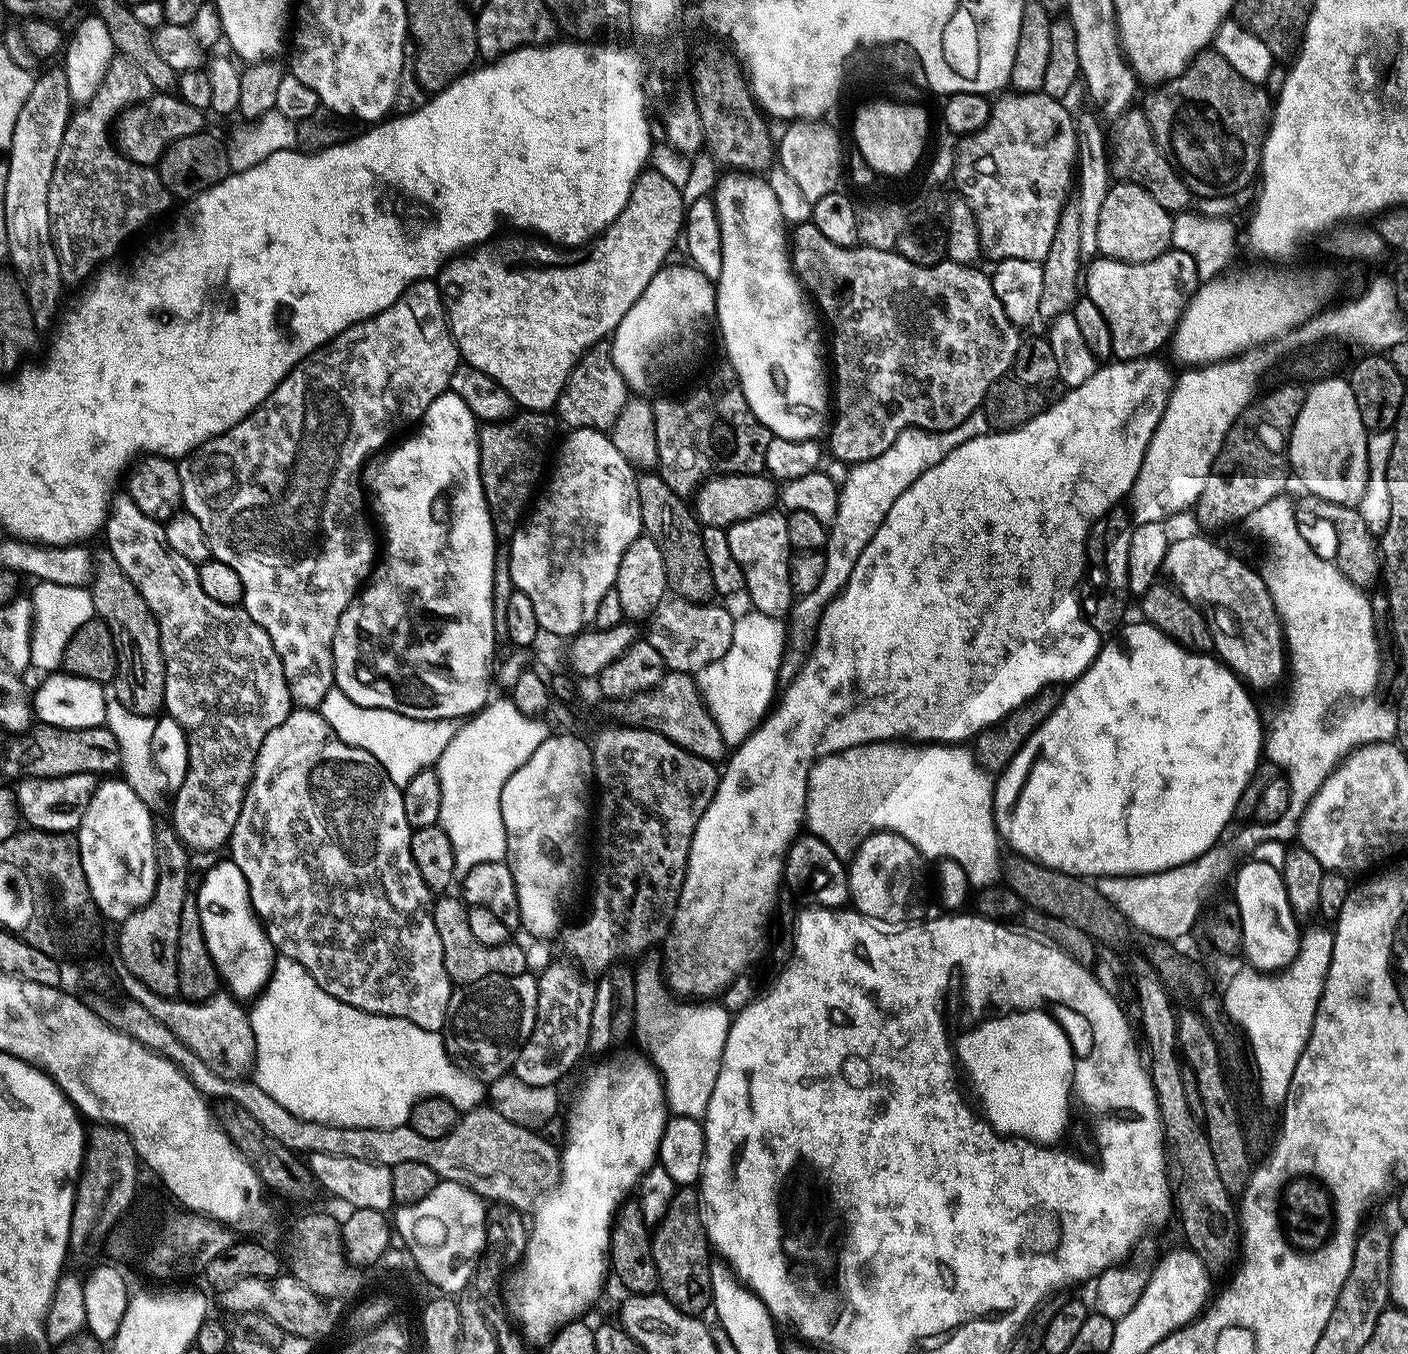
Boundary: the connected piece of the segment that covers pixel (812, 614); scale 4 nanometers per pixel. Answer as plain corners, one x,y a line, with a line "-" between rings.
836,524
831,525
828,543
823,549
826,571
822,574
822,582
818,582
818,590
810,590
810,594
799,597
786,617
784,654
780,657
779,679
781,681
790,682
799,674
809,652
812,651
812,645
816,642
816,631
820,629
820,619
830,603
829,599
844,588
862,550
866,550
869,542
868,532
844,532
844,528
839,528

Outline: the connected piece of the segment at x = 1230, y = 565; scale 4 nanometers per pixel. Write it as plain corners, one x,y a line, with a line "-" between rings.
1199,535
1184,536
1181,540
1173,539
1169,543
1162,569
1163,575
1169,576
1167,579
1170,581
1171,587
1181,592
1189,602
1203,611
1212,631
1215,655
1227,664
1237,676
1247,681
1253,689
1255,689
1254,687
1268,688
1283,674
1284,668
1286,672
1286,641
1272,595
1268,592
1266,582
1260,577
1260,573
1255,567
1250,568
1243,564
1238,557
1231,556
1226,549
1211,544
1208,541
1211,539
1207,535

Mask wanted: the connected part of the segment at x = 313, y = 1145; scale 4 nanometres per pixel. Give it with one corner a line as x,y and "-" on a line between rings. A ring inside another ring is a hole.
148,1024
148,1032
144,1028
132,1028
136,1032
136,1041
147,1046
153,1052
166,1057
181,1072
187,1076
188,1080
206,1098
213,1100
227,1099
238,1102
244,1110
249,1110
258,1122
262,1123
263,1129
288,1149
297,1153
324,1152
335,1156
358,1158
362,1161
372,1161
373,1164
394,1165
402,1162
422,1162
426,1166
436,1164
436,1170
440,1168
440,1148
436,1144
426,1142
422,1134
418,1134
412,1128
398,1130
397,1128
372,1128
372,1136
368,1136
370,1127
338,1127
306,1121
298,1116
290,1114
280,1103
270,1098
255,1081
234,1081
225,1080
220,1075
214,1075
205,1062
194,1055
186,1045
177,1039
176,1035
164,1024

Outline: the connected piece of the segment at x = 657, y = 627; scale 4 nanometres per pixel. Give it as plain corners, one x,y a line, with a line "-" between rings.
672,596
660,601
647,624
648,644
660,655
661,662
665,664
663,667
674,672
695,674
730,650
736,622
719,603
695,604
681,596

